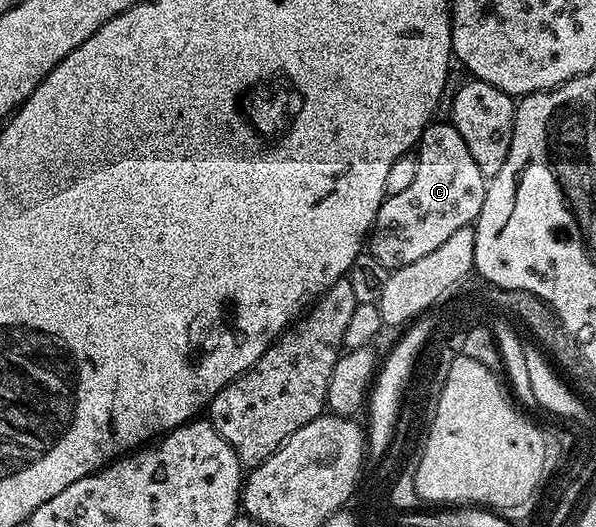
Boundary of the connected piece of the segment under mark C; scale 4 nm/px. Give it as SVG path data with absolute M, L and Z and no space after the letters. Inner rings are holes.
M448 120L439 121L426 125L416 146L419 168L415 170L415 180L399 195L386 197L369 231L367 252L391 271L431 255L455 231L470 228L483 207L487 178L471 159L463 135Z

